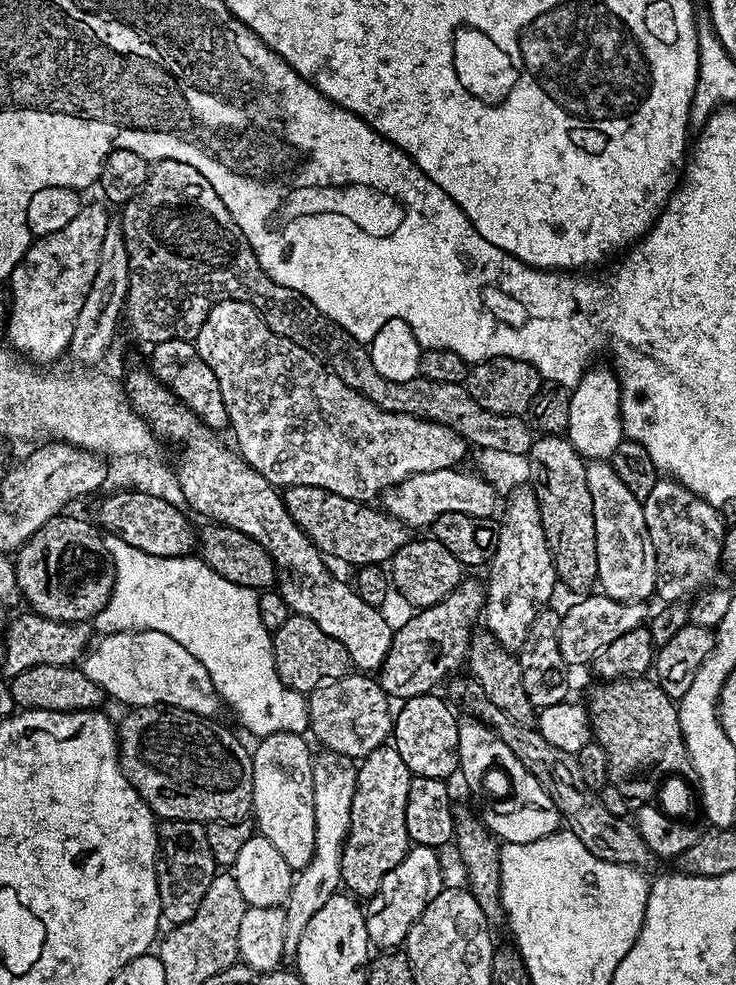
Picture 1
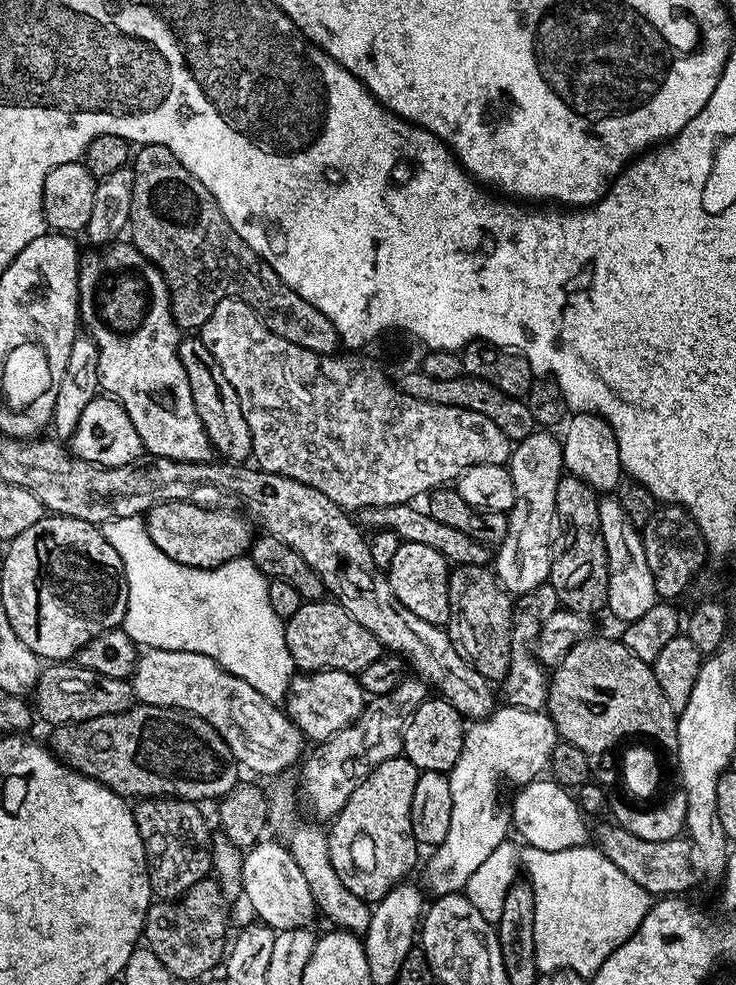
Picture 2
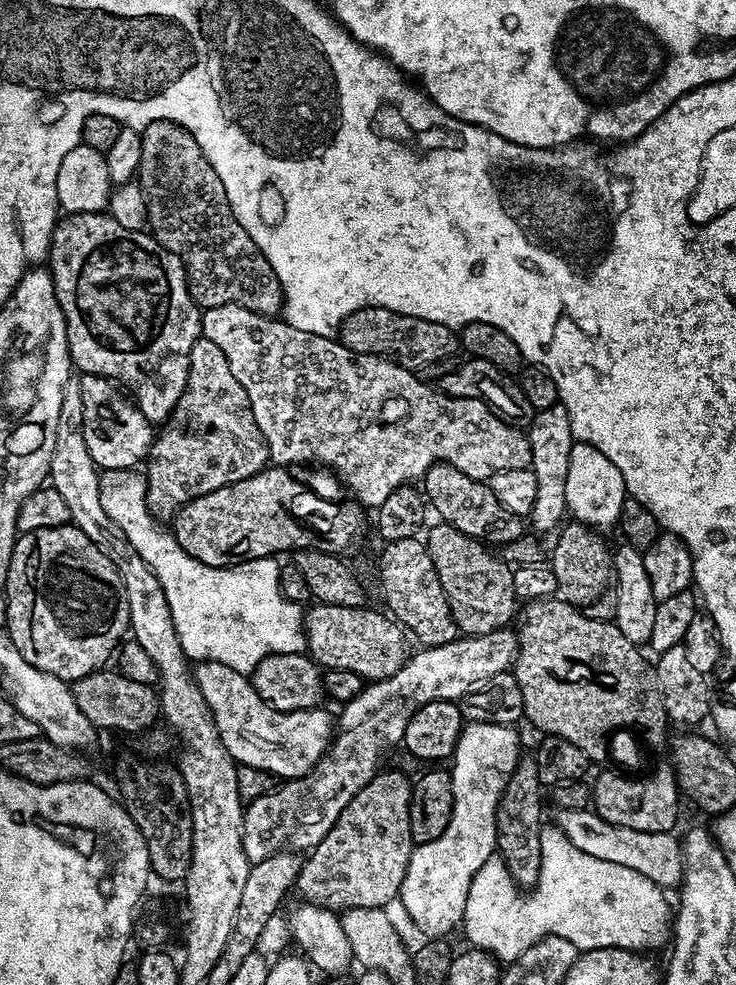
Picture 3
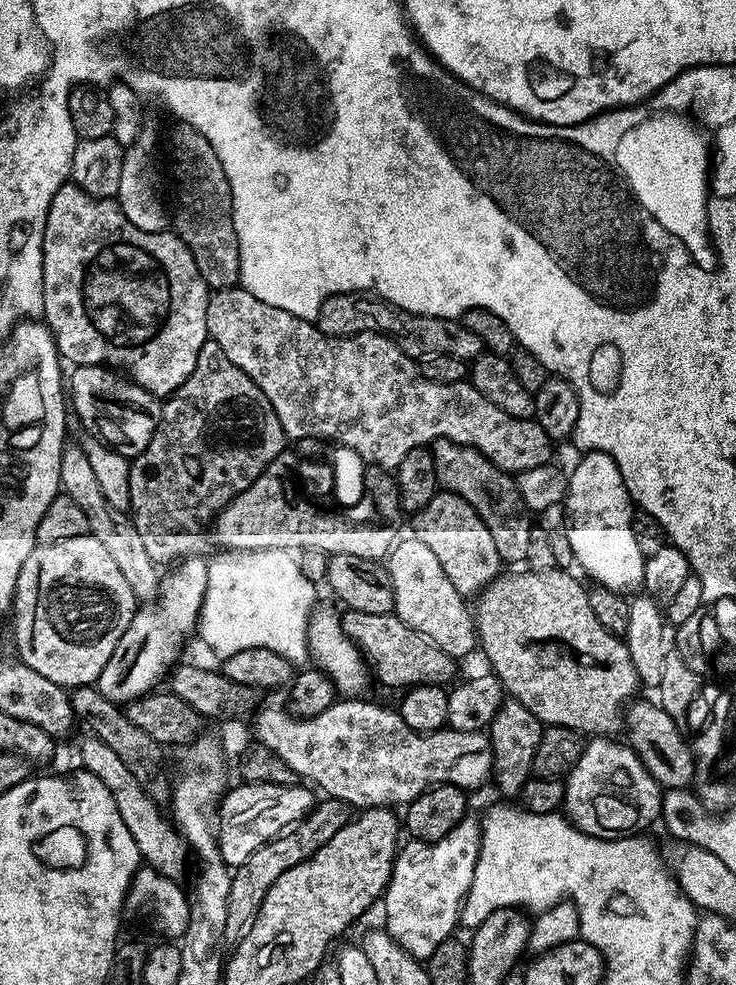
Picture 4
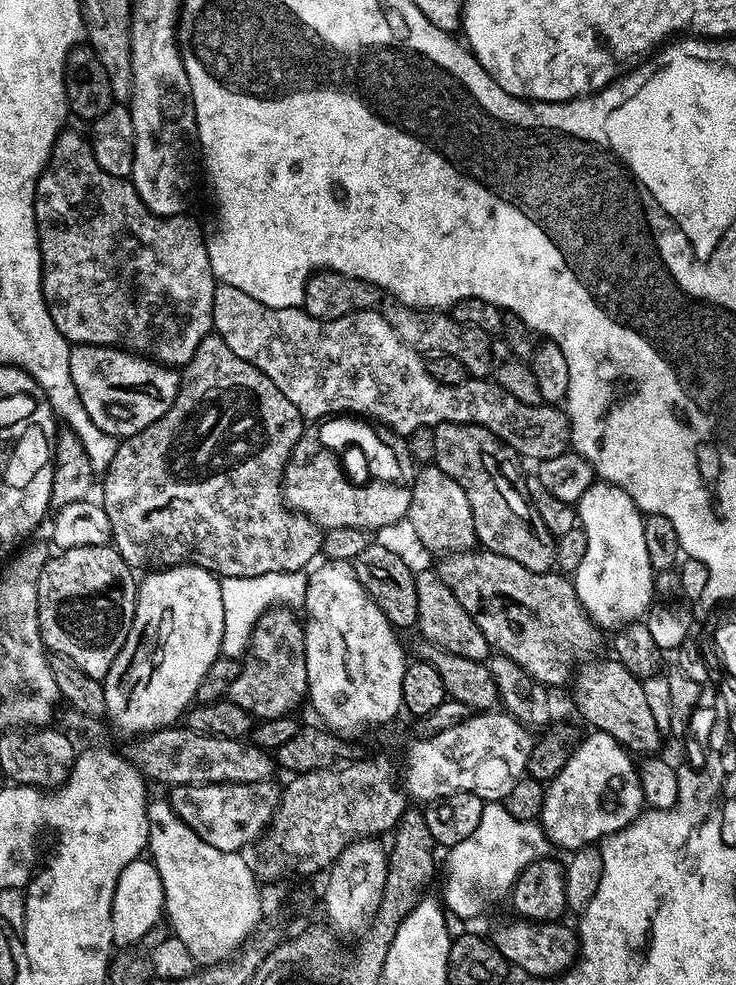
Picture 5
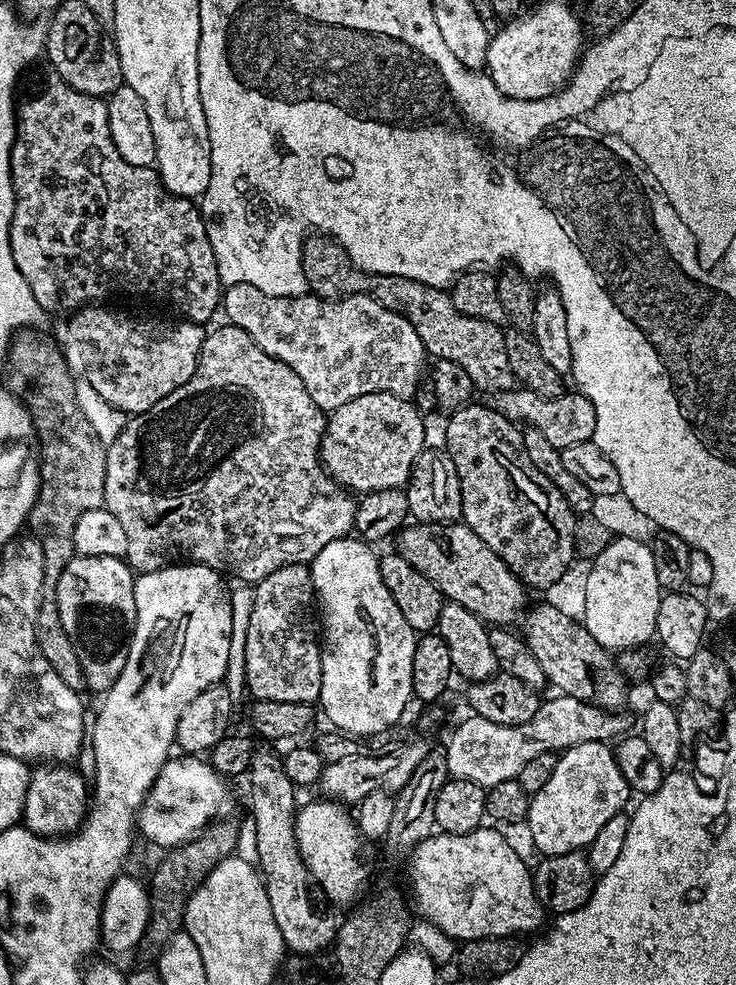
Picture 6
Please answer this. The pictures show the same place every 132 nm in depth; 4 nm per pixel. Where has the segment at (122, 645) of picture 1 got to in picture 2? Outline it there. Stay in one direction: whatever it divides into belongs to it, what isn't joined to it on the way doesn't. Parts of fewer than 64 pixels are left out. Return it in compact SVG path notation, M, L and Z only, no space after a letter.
M161 648L145 651L136 661L130 683L139 703L177 708L214 726L226 746L230 746L237 765L245 764L252 772L272 778L301 759L302 733L287 715L273 701L262 698L250 682L242 682L242 678L230 674L206 654Z

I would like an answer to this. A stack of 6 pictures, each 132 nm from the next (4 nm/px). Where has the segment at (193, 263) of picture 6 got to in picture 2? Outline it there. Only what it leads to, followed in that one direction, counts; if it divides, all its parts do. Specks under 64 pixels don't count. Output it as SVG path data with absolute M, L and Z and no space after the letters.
M121 242L113 243L111 246L105 247L103 251L85 251L80 261L80 319L83 327L88 327L85 328L87 335L91 336L94 343L98 346L100 387L109 397L119 400L120 405L126 410L126 414L130 414L130 422L134 422L134 430L138 430L138 438L140 439L143 451L147 453L148 456L161 456L162 458L170 458L171 460L211 461L214 456L214 449L210 438L206 434L206 430L202 426L202 418L198 418L198 410L194 406L194 398L190 390L188 375L180 361L182 329L176 325L176 320L172 316L172 294L168 291L166 278L155 264L149 262L148 259L137 250L135 244L131 242L125 242L125 244L120 243Z

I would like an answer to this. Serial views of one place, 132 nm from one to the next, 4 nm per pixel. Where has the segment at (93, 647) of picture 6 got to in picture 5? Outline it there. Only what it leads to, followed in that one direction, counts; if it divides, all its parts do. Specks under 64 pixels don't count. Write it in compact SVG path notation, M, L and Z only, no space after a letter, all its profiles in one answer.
M78 546L57 551L38 578L40 637L49 653L65 656L90 678L103 681L130 634L138 580L115 547Z

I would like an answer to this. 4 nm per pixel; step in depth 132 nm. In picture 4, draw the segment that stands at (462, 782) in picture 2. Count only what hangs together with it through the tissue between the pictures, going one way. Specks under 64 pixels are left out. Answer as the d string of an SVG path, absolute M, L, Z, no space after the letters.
M469 814L446 834L446 838L435 840L433 844L423 842L411 842L399 849L396 863L392 866L392 877L388 883L388 890L382 897L384 904L384 920L386 931L389 932L409 954L417 960L427 961L429 956L438 950L443 940L449 939L452 932L458 927L461 919L461 908L465 902L465 896L471 888L471 880L474 878L475 864L478 862L480 850L481 821L475 815Z

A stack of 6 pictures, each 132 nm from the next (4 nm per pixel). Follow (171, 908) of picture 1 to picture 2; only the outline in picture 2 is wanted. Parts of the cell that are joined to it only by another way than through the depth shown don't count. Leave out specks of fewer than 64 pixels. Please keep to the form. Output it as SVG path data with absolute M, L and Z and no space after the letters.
M150 796L135 801L132 813L138 834L142 834L153 897L177 900L186 890L190 890L190 886L212 872L214 836L208 833L208 824L200 808L197 801L180 800L176 796Z

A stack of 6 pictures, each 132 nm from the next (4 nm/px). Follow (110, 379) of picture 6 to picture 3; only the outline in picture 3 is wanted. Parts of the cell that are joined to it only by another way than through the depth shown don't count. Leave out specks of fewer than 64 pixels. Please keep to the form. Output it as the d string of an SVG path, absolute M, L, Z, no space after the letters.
M84 374L79 377L84 407L84 433L90 458L97 468L132 470L149 455L154 439L154 425L140 413L135 403L106 376Z

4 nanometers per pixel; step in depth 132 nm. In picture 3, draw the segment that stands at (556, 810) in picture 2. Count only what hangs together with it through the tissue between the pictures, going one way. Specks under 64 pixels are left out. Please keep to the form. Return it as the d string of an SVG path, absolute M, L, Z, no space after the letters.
M566 809L555 813L554 824L578 850L605 862L618 862L618 866L630 866L638 870L650 882L665 890L675 889L684 878L684 849L681 841L671 831L646 833L627 826L612 825L604 821L595 810Z

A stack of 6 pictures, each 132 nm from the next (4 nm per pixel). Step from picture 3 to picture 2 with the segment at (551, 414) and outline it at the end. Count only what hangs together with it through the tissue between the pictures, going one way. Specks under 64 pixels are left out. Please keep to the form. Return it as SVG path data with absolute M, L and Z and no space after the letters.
M537 430L524 440L517 441L508 463L514 482L515 502L507 513L507 534L497 547L494 572L500 585L509 595L521 596L549 581L551 548L557 521L556 490L563 477L563 443L548 432Z

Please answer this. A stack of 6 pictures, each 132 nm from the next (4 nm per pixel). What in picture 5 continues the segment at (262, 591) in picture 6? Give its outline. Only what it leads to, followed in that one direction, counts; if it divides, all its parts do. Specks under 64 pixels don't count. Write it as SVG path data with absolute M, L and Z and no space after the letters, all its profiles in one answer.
M281 606L278 608L272 608L266 614L262 614L262 618L256 624L256 629L252 631L252 641L248 644L248 650L244 653L242 657L242 663L240 665L240 673L238 678L234 678L230 681L228 690L226 693L227 699L231 703L237 704L242 710L246 710L248 715L255 718L257 721L265 721L270 719L276 719L279 716L287 716L289 714L295 713L295 708L299 706L300 703L305 703L306 697L308 695L308 679L306 678L306 642L304 641L304 626L301 617L297 615L293 609L287 606Z

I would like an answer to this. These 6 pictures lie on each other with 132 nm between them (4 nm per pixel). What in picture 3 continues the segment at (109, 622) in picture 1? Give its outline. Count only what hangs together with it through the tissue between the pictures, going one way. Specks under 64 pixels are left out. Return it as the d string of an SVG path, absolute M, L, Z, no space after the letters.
M109 468L100 474L100 497L102 506L110 518L126 534L128 541L138 550L138 554L150 566L150 570L158 578L166 596L166 602L172 611L174 630L178 634L178 642L188 656L189 661L217 660L234 670L245 674L252 673L262 662L262 658L274 654L290 654L304 652L304 618L301 605L294 600L287 600L280 589L281 565L275 559L243 560L230 568L215 568L198 562L198 558L190 558L182 546L178 546L176 537L171 531L160 529L161 521L148 509L148 502L140 501L140 484L146 479L140 470L121 470Z

